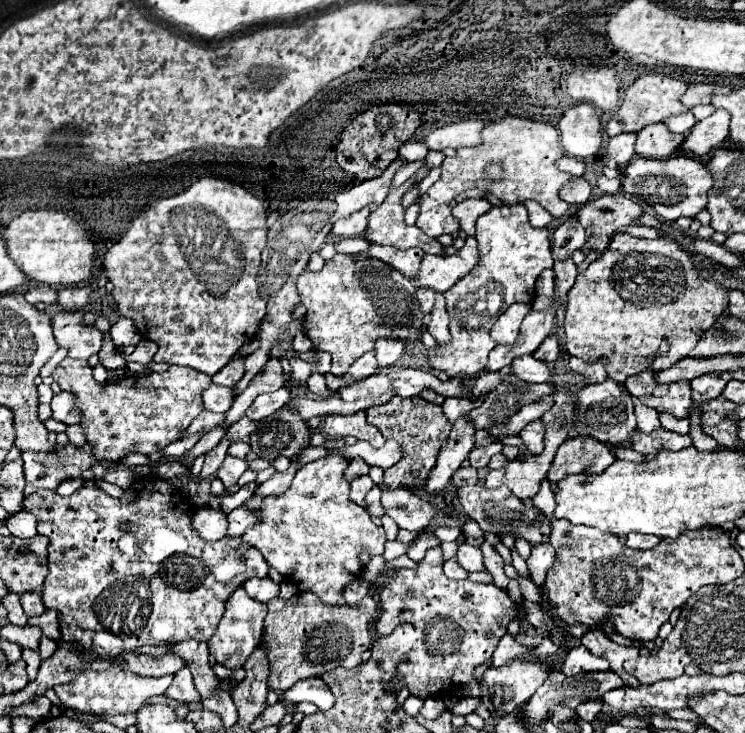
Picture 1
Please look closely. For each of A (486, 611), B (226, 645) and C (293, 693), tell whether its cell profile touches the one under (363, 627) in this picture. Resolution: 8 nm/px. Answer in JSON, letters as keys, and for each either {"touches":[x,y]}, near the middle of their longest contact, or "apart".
{"A":{"touches":[378,617]},"B":{"touches":[263,622]},"C":{"touches":[297,682]}}

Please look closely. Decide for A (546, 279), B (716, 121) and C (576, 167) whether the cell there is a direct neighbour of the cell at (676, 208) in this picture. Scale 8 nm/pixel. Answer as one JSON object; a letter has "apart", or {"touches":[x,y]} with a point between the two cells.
{"A":"apart","B":{"touches":[691,155]},"C":"apart"}

